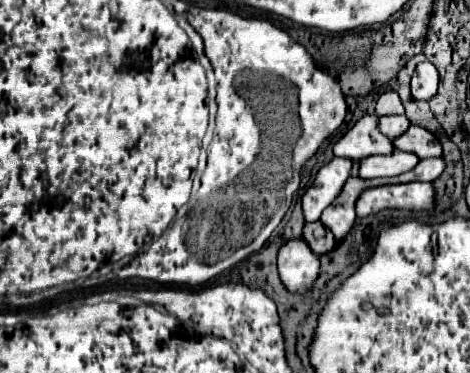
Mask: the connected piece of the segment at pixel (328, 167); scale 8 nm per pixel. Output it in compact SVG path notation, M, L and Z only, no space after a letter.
M333 157L329 163L325 163L313 181L313 185L303 195L303 217L305 221L317 221L323 213L323 209L333 203L333 199L339 195L345 179L351 173L351 161Z

